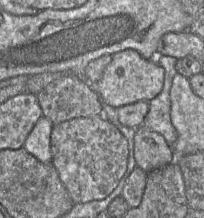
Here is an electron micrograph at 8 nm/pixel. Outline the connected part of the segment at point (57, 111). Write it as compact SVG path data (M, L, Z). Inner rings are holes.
M63 74L49 83L36 94L42 116L48 118L53 125L74 119L101 115L102 101L94 86L81 75Z

